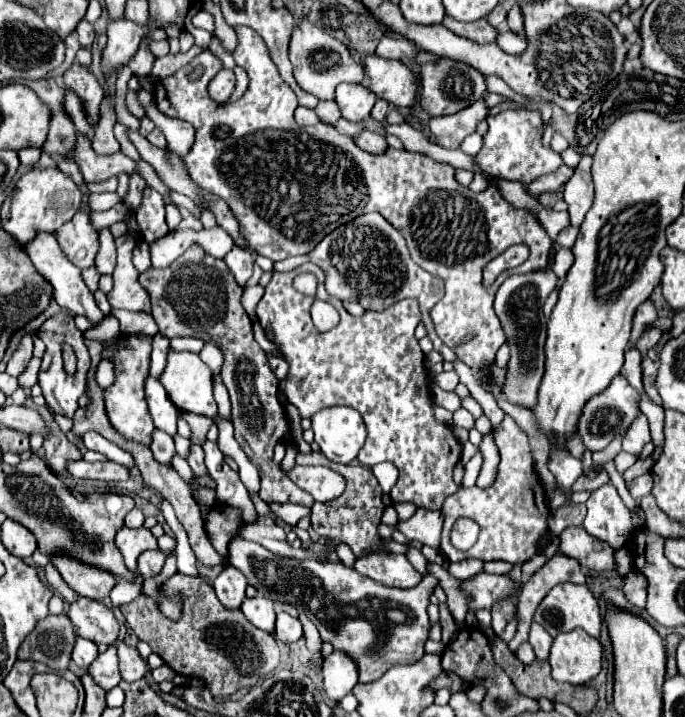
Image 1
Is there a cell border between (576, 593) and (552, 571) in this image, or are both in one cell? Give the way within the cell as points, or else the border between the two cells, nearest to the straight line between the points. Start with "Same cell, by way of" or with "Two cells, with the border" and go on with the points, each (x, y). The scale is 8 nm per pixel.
Two cells, with the border (532, 621), (535, 612), (539, 607), (539, 604), (555, 586), (564, 583), (575, 583), (584, 585), (587, 584)

